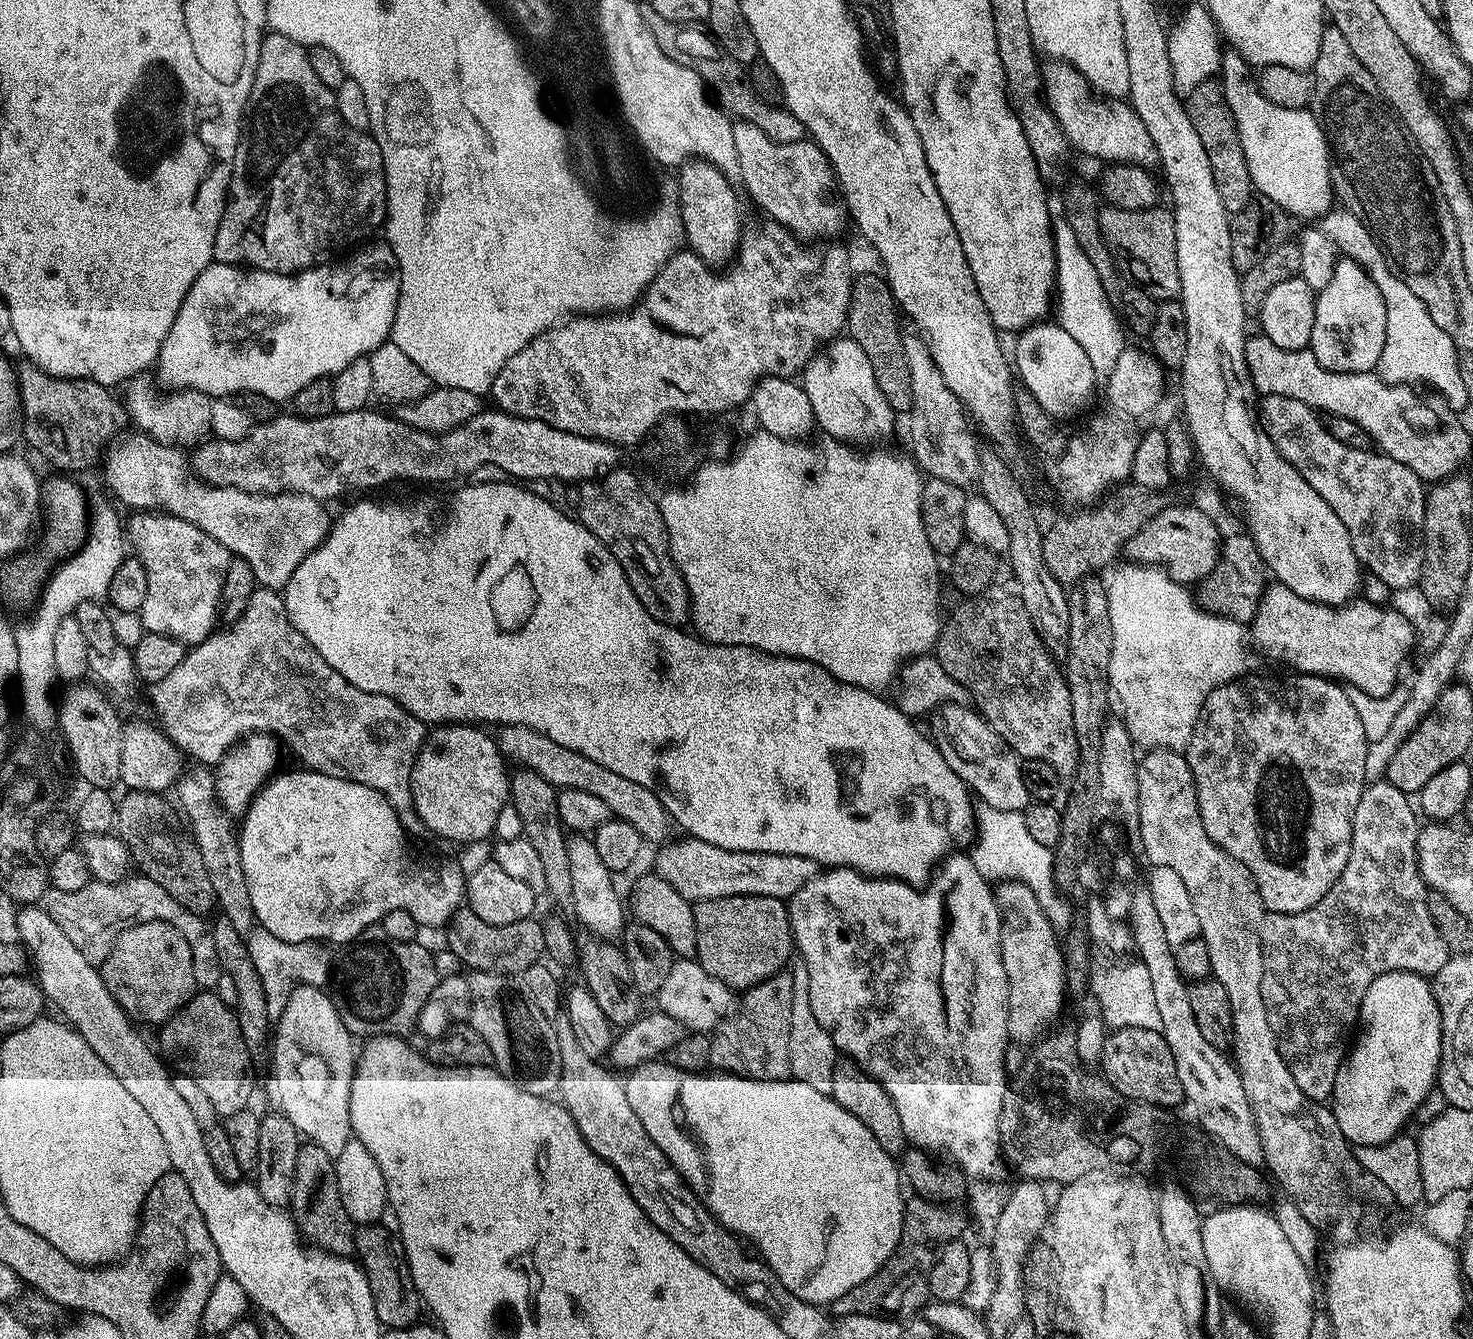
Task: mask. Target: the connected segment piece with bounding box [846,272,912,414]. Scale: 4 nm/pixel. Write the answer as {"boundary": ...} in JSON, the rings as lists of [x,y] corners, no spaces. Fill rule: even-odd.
{"boundary":[[[864,272],[855,277],[850,290],[850,306],[848,307],[847,335],[851,336],[866,358],[870,358],[870,367],[874,369],[874,382],[878,382],[878,390],[886,398],[886,402],[897,414],[904,414],[911,409],[912,391],[910,390],[910,366],[904,353],[904,336],[900,332],[900,320],[896,299],[892,297],[892,287],[883,275],[875,276],[872,272]]]}

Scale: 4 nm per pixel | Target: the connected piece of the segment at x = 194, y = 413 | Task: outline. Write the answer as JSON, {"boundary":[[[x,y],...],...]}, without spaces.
{"boundary":[[[141,374],[127,381],[128,393],[123,393],[122,403],[128,410],[129,421],[139,431],[153,436],[163,444],[175,444],[177,446],[199,445],[209,439],[212,430],[212,415],[210,406],[213,397],[207,396],[205,392],[199,392],[193,388],[182,388],[169,391],[168,396],[160,397],[156,393],[157,385],[148,381],[147,375]]]}

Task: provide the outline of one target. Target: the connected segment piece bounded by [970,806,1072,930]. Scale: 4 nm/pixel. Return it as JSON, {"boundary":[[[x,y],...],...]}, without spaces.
{"boundary":[[[983,806],[975,809],[976,831],[975,840],[970,848],[974,866],[988,879],[989,882],[1017,880],[1030,890],[1034,890],[1034,898],[1038,898],[1038,906],[1046,914],[1053,928],[1063,930],[1072,924],[1072,908],[1063,900],[1061,889],[1056,887],[1054,866],[1056,857],[1053,849],[1042,846],[1030,834],[1026,826],[1023,812],[999,812]]]}

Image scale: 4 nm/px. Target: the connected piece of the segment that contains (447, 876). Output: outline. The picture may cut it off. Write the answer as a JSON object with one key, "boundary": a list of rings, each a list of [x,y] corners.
{"boundary":[[[281,771],[279,774],[273,775],[272,779],[257,792],[252,803],[248,806],[248,811],[244,813],[238,824],[240,861],[242,862],[242,870],[246,874],[246,886],[250,890],[250,902],[255,923],[284,942],[298,943],[318,940],[332,946],[336,946],[336,944],[343,946],[356,936],[361,936],[367,928],[379,925],[381,918],[390,914],[390,910],[406,910],[406,914],[414,917],[425,929],[443,929],[466,900],[466,876],[463,871],[460,873],[459,866],[456,864],[423,864],[422,861],[415,860],[412,857],[412,848],[408,845],[409,837],[404,831],[394,806],[390,806],[388,799],[382,794],[378,794],[378,790],[370,790],[370,786],[362,786],[358,782],[334,778],[321,772],[299,771]]]}

